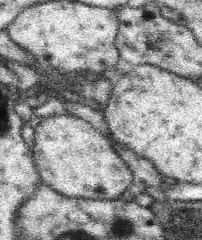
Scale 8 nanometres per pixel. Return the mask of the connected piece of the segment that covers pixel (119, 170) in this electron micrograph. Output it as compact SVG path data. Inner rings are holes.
M70 114L41 117L40 123L34 129L33 157L37 163L41 181L68 197L87 200L116 200L132 185L133 181L137 181L128 164L116 153L108 138L84 119Z

